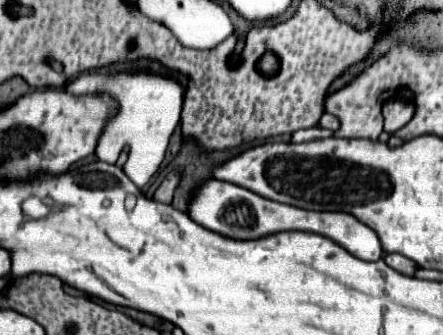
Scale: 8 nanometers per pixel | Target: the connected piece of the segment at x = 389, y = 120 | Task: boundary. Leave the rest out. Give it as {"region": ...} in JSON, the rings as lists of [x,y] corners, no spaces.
{"region":[[[393,97],[393,99],[385,101],[383,103],[383,117],[385,117],[385,127],[383,129],[387,133],[395,133],[405,123],[409,123],[413,113],[415,113],[415,105],[409,99]]]}

